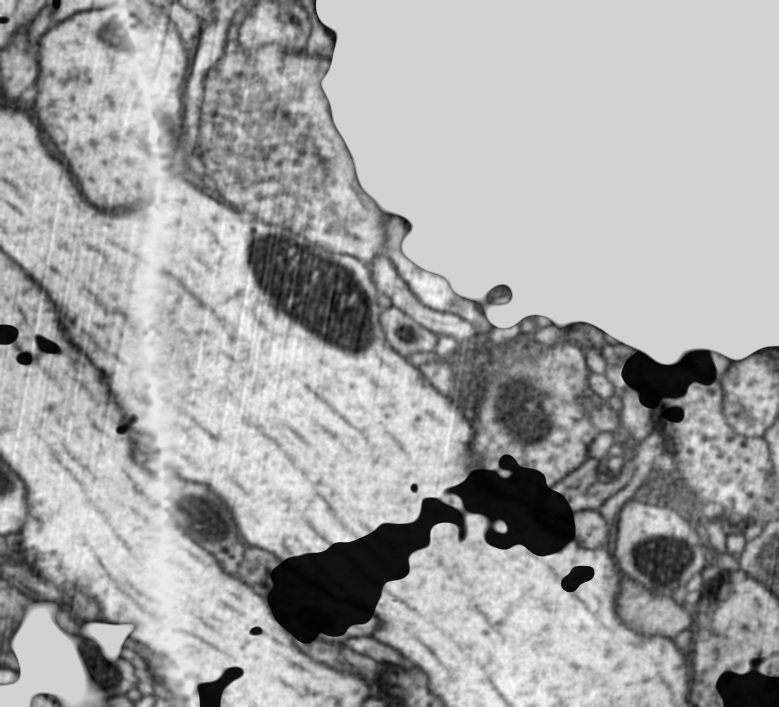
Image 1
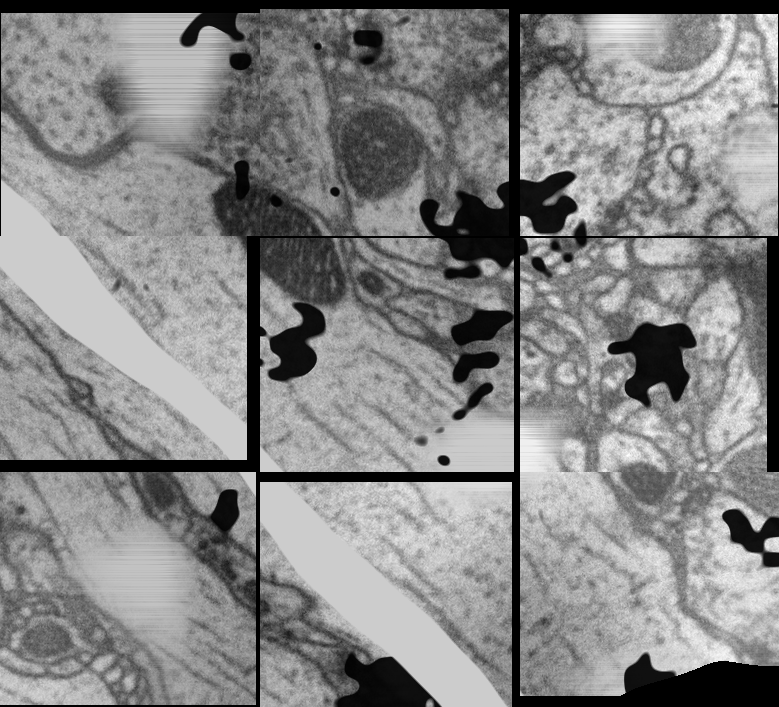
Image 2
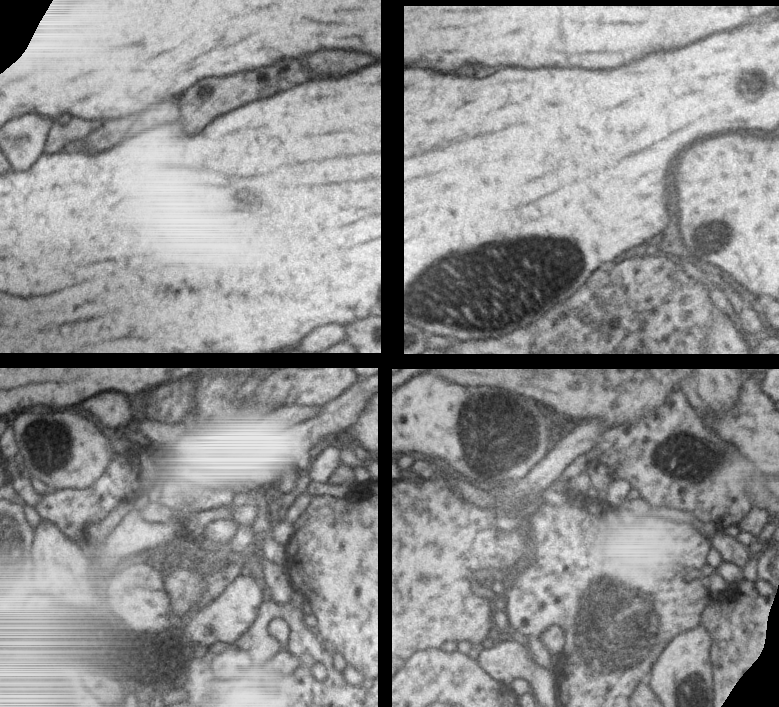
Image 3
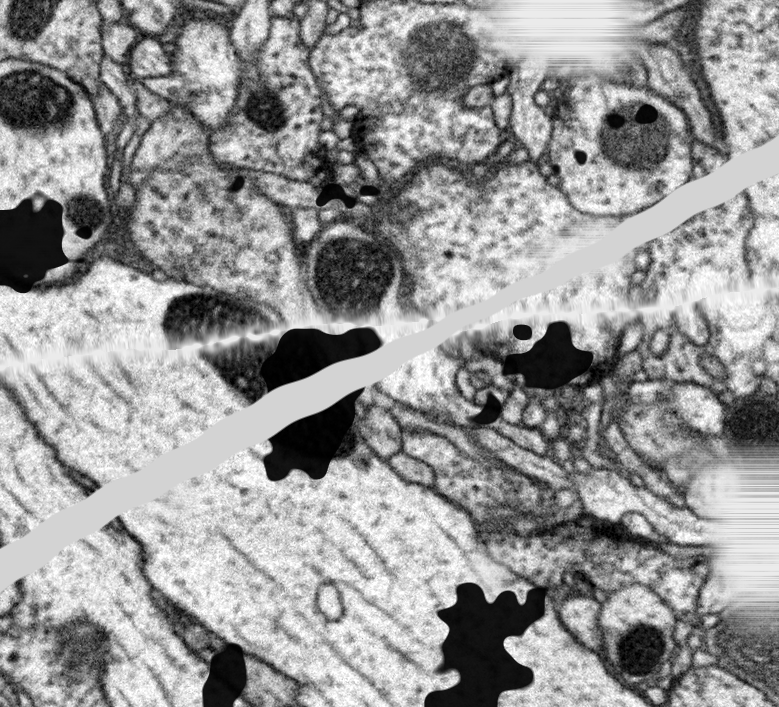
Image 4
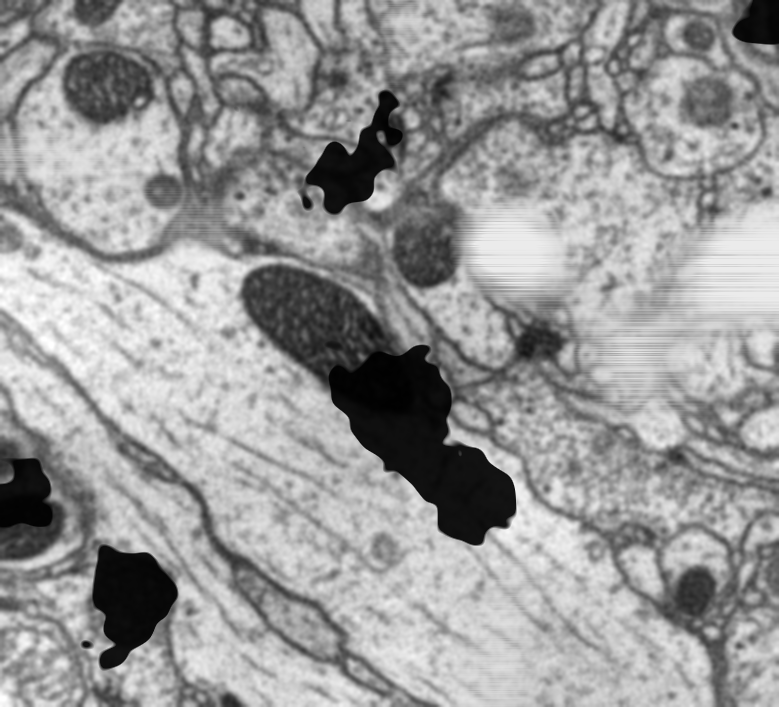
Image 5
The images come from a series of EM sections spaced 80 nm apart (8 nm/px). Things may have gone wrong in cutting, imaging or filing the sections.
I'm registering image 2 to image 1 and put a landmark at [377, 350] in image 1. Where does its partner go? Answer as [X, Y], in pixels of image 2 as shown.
[338, 293]

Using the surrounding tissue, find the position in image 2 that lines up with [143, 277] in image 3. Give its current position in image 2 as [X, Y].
[480, 505]

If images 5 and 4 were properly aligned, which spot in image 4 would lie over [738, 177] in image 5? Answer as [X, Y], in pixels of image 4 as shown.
[679, 239]

